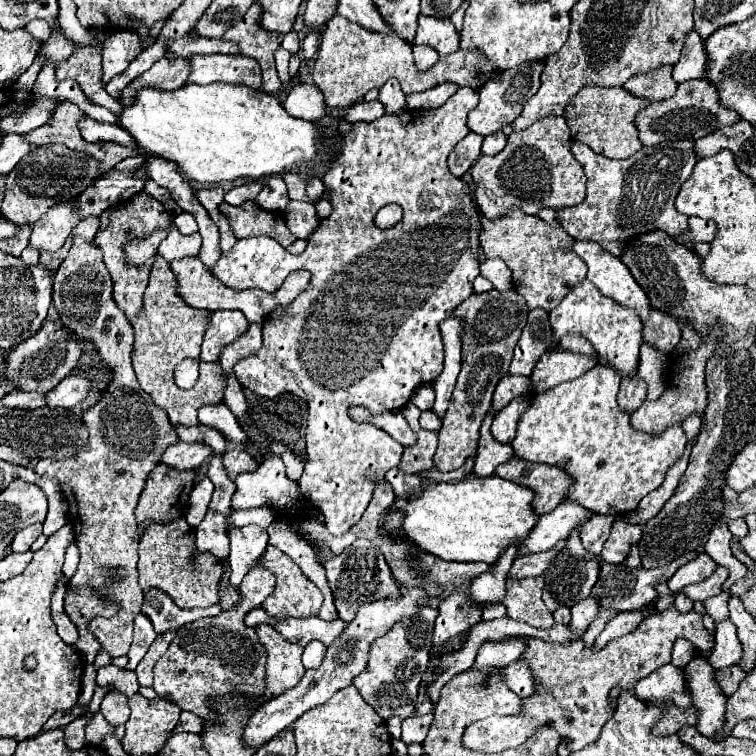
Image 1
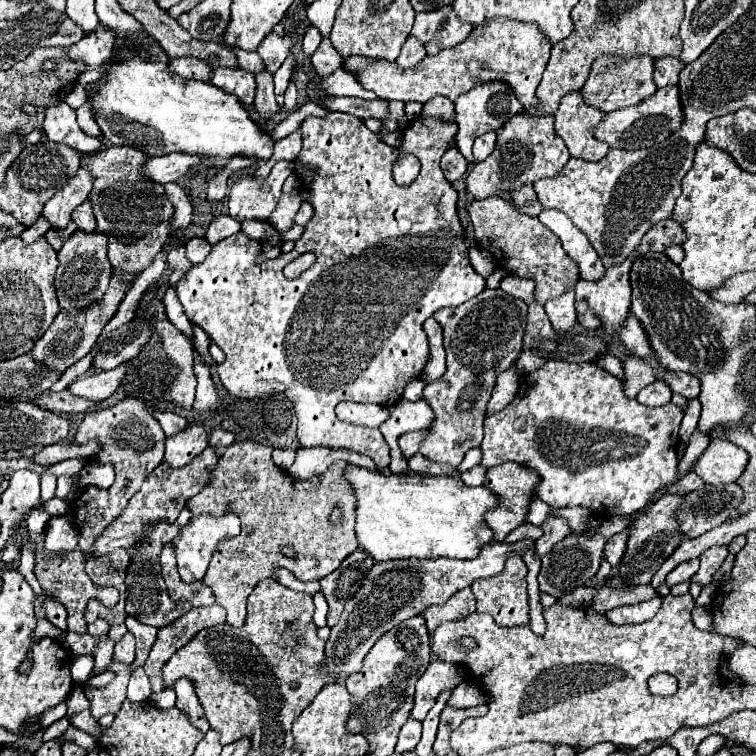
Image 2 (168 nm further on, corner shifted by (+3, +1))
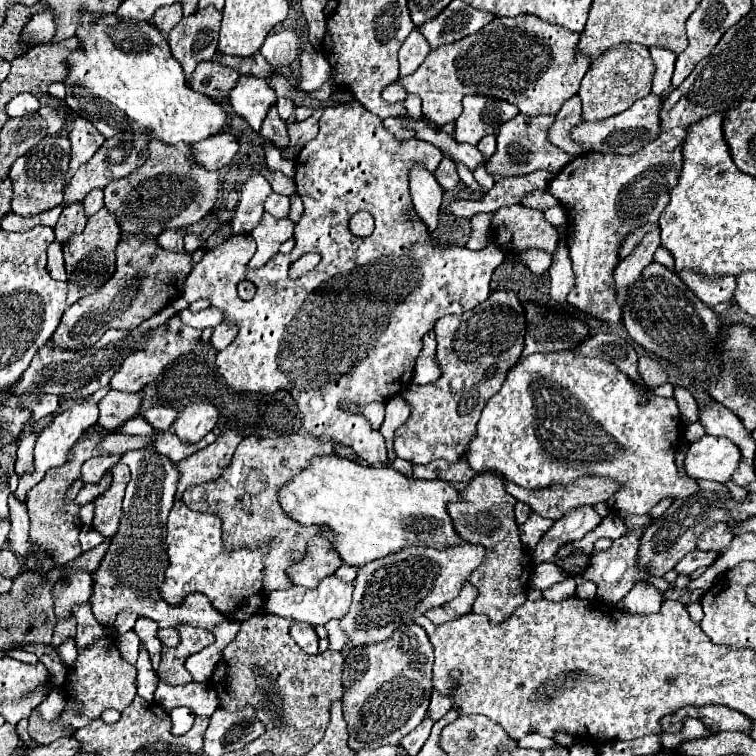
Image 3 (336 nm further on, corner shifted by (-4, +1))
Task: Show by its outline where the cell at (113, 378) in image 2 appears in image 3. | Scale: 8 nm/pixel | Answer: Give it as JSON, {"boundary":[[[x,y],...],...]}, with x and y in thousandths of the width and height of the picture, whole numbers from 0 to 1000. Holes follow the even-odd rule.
{"boundary":[[[225,419],[214,433],[206,433],[204,438],[198,438],[198,443],[193,446],[190,462],[180,462],[164,475],[159,491],[146,504],[146,515],[175,517],[175,520],[188,517],[196,507],[209,501],[209,496],[214,496],[225,480],[230,480],[235,472],[257,464],[257,456],[265,451],[265,446],[267,446],[267,438],[243,430],[238,425],[238,419]]]}

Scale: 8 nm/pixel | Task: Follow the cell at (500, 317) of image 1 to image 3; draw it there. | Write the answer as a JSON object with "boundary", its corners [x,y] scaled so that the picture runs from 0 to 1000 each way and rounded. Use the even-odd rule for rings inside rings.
{"boundary":[[[656,382],[640,401],[611,417],[590,417],[579,422],[577,440],[577,480],[585,491],[579,504],[563,509],[542,509],[532,517],[542,536],[542,557],[526,565],[521,575],[521,599],[548,615],[574,607],[606,610],[619,586],[627,581],[632,549],[643,530],[664,512],[669,491],[685,480],[693,456],[693,409],[688,396],[675,382]]]}

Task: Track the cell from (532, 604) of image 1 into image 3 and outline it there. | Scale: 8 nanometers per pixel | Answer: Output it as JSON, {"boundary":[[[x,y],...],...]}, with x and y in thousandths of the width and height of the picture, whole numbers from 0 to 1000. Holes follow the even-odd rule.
{"boundary":[[[638,626],[608,649],[608,665],[593,665],[590,671],[601,692],[601,702],[606,702],[611,716],[638,721],[643,729],[648,729],[648,734],[643,734],[643,747],[622,758],[622,771],[632,779],[624,808],[646,813],[651,824],[669,821],[677,808],[696,795],[701,761],[706,755],[704,739],[696,739],[690,726],[685,694],[680,689],[680,668],[683,660],[669,652],[667,634],[653,626]]]}

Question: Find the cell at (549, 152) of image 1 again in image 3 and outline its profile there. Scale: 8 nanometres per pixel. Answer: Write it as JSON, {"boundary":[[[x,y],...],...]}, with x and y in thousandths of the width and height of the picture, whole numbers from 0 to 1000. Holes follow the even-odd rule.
{"boundary":[[[683,152],[680,157],[664,163],[664,168],[659,171],[659,197],[656,202],[648,208],[648,213],[643,216],[643,226],[648,231],[653,231],[653,237],[661,234],[672,234],[672,231],[696,231],[712,224],[725,224],[725,226],[741,226],[749,216],[754,216],[754,205],[746,202],[743,197],[733,194],[725,181],[722,173],[725,168],[733,163],[733,152],[709,152],[709,155],[698,155],[698,152]]]}

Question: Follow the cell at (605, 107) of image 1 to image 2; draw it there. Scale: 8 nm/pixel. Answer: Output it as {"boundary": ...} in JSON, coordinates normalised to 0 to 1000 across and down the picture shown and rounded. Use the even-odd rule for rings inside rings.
{"boundary":[[[758,120],[742,131],[734,149],[734,173],[747,187],[755,208],[792,213],[808,200],[798,187],[787,187],[787,168],[800,152],[774,136],[769,120]]]}

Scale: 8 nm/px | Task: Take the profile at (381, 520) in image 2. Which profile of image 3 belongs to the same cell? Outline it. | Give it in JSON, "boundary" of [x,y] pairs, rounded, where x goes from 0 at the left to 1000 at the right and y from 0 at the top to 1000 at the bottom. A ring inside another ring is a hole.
{"boundary":[[[447,602],[415,604],[413,610],[407,610],[407,618],[402,618],[394,628],[389,628],[389,634],[376,639],[376,644],[368,649],[368,665],[373,676],[384,681],[384,687],[389,687],[397,694],[421,694],[423,700],[439,702],[442,724],[450,739],[458,747],[474,747],[474,750],[545,721],[574,726],[608,721],[611,713],[603,708],[598,689],[590,679],[590,668],[603,660],[606,649],[598,647],[590,636],[545,634],[526,626],[519,618],[481,618]]]}

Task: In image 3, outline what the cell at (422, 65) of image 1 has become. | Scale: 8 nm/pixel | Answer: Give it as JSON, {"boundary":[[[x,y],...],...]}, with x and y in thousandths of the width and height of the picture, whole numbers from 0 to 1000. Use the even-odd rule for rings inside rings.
{"boundary":[[[548,38],[548,41],[537,49],[537,54],[532,57],[532,62],[529,62],[529,67],[526,67],[529,99],[532,99],[532,102],[545,99],[545,97],[553,91],[553,86],[563,78],[566,70],[569,70],[566,54],[561,52],[561,46],[558,46],[553,38]]]}

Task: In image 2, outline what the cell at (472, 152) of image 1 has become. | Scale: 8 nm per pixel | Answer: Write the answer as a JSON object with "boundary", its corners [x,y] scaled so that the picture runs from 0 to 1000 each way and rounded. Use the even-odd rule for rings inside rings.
{"boundary":[[[594,194],[594,200],[583,208],[583,224],[597,242],[604,239],[607,234],[612,234],[618,221],[620,221],[620,216],[618,216],[618,210],[612,210],[612,205],[607,205],[604,194]]]}

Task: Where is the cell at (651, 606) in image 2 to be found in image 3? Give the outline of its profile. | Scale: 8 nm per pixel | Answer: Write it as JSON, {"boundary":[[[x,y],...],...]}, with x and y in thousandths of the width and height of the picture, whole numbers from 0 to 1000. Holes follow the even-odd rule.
{"boundary":[[[844,769],[833,784],[817,798],[817,803],[828,811],[839,811],[839,813],[847,813],[847,811],[868,811],[873,808],[878,798],[878,787],[860,771],[854,769]]]}

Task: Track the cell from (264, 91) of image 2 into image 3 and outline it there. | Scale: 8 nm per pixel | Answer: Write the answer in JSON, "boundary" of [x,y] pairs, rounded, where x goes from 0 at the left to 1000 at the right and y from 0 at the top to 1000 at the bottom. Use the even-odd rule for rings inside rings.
{"boundary":[[[365,142],[357,144],[357,149],[354,149],[354,155],[352,155],[349,165],[347,165],[344,179],[347,179],[352,187],[357,187],[362,194],[368,194],[368,197],[381,194],[384,184],[381,184],[381,176],[378,176],[378,163],[368,155]]]}

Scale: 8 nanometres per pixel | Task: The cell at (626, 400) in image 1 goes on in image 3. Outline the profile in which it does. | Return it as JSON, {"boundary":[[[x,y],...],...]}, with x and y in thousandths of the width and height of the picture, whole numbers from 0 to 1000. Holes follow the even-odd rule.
{"boundary":[[[847,472],[844,491],[847,491],[847,496],[849,496],[849,501],[854,504],[857,512],[870,512],[870,509],[884,504],[884,496],[876,488],[876,483],[862,472]]]}

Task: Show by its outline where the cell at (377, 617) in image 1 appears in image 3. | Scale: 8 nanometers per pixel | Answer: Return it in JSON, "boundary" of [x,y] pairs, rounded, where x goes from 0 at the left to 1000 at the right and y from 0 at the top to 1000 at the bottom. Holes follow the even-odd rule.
{"boundary":[[[606,721],[590,726],[537,724],[505,739],[495,739],[476,750],[468,769],[468,792],[450,829],[463,843],[460,856],[489,853],[513,845],[526,827],[561,813],[571,803],[582,803],[606,787],[622,758],[640,745],[643,726],[638,721]]]}

